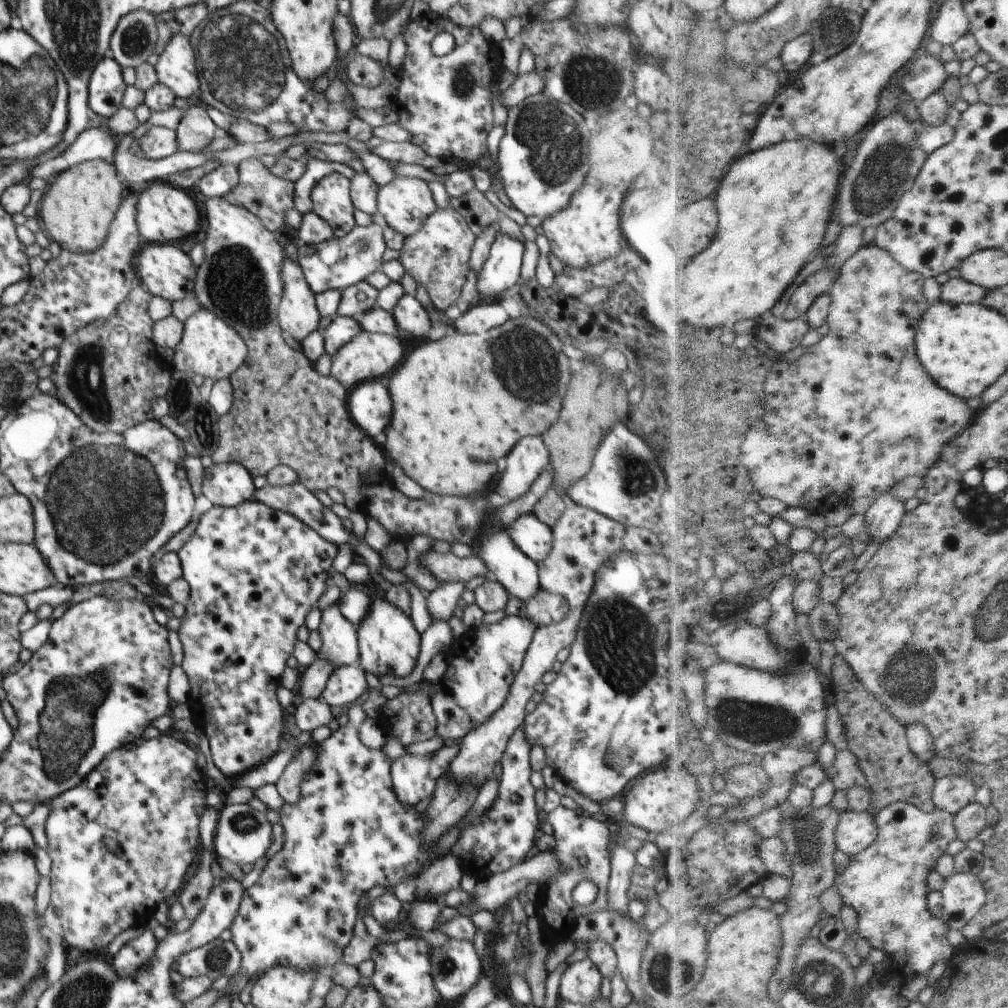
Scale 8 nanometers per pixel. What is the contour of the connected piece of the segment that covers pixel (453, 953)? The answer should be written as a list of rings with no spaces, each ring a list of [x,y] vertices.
[[[451,939],[444,947],[433,947],[430,962],[436,990],[452,1003],[461,999],[483,976],[482,962],[468,941]]]

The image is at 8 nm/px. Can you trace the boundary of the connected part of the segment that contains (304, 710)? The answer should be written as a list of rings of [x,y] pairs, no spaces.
[[[322,698],[300,700],[294,711],[295,726],[298,726],[306,737],[315,728],[327,726],[332,718],[334,717],[330,705]]]

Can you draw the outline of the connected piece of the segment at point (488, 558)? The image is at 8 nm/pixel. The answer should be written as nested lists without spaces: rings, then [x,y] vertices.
[[[507,527],[503,528],[502,531],[492,532],[490,536],[482,536],[482,546],[479,548],[478,557],[483,560],[483,563],[486,563],[490,577],[506,589],[508,596],[519,601],[530,600],[541,589],[538,565],[512,542]]]

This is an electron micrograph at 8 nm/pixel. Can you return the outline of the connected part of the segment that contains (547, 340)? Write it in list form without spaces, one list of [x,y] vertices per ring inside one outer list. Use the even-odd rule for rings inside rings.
[[[521,316],[515,319],[510,318],[499,327],[491,328],[480,335],[458,333],[452,330],[448,336],[440,340],[427,340],[425,344],[418,346],[389,375],[390,384],[387,389],[393,402],[393,413],[390,424],[384,432],[386,443],[381,446],[387,459],[396,465],[398,464],[406,475],[430,493],[470,497],[482,492],[486,488],[486,484],[492,480],[492,476],[496,474],[498,458],[506,456],[514,448],[514,444],[518,440],[522,440],[524,436],[542,436],[559,419],[561,406],[573,377],[573,372],[570,369],[570,359],[562,351],[560,340],[562,340],[562,337],[551,331],[546,323],[530,316]]]

